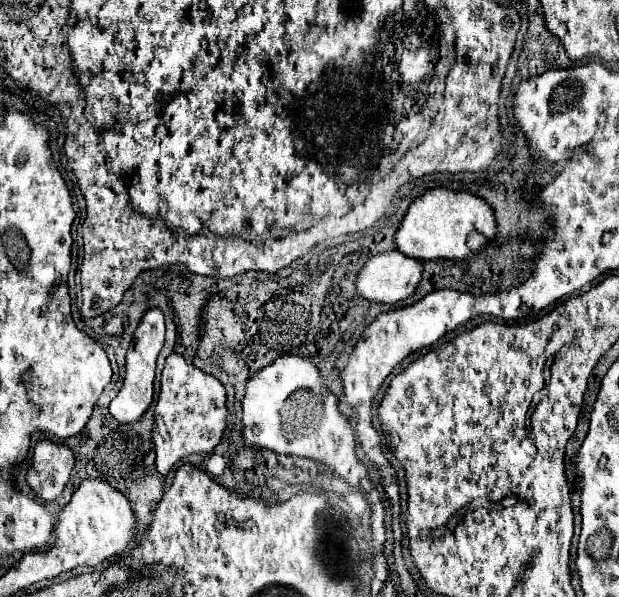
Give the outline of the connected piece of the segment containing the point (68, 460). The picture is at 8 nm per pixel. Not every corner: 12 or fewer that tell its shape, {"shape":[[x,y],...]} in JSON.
{"shape":[[41,438],[26,480],[40,500],[62,494],[70,448]]}

